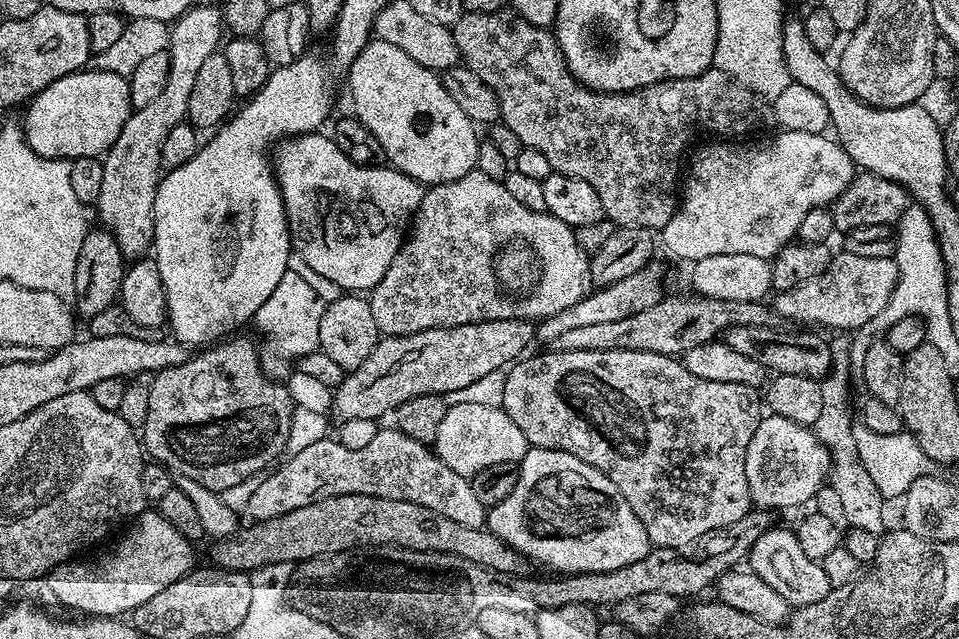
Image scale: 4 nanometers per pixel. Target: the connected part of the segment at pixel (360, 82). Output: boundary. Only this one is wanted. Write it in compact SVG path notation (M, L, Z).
M373 38L369 40L368 45L360 51L358 58L354 58L354 62L346 70L346 76L348 76L348 88L352 91L352 104L356 107L353 108L354 115L362 122L366 122L366 126L372 131L374 138L378 138L378 142L382 145L382 150L384 151L385 161L387 161L391 167L398 169L402 174L414 178L425 186L454 182L458 178L465 176L467 172L471 172L476 168L476 156L480 152L481 145L481 141L479 139L476 140L477 125L462 112L461 107L454 102L454 99L450 98L450 94L443 88L441 77L433 72L431 68L414 62L414 58L409 58L402 50L398 50L398 46L390 46L390 42L382 42L381 40Z

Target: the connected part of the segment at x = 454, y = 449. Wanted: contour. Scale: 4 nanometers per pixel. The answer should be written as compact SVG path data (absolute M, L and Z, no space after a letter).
M475 402L453 404L449 407L446 418L442 418L442 426L438 426L438 438L434 445L436 455L454 470L454 474L462 474L471 478L478 470L486 470L486 466L498 466L498 462L515 464L523 460L530 445L526 434L514 426L514 418L506 415L503 407L477 406Z

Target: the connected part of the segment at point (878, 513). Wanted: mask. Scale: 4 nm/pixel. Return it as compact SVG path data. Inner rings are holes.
M844 340L831 341L832 370L820 381L822 390L822 414L818 414L818 422L814 425L816 437L828 449L832 458L830 469L830 485L838 492L843 503L843 512L849 519L851 527L858 530L870 530L880 534L885 531L884 504L886 497L874 486L874 478L866 471L866 466L858 458L856 449L857 433L852 433L852 392L848 389L848 379L854 376L854 364L848 355L852 348Z

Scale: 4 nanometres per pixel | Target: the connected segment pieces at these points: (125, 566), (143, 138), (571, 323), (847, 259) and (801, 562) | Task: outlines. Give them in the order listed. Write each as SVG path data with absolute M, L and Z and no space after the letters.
M159 510L141 512L123 532L124 537L105 556L97 560L76 558L67 564L59 564L48 573L46 583L58 603L73 608L76 611L73 613L89 617L124 618L153 594L166 590L170 582L178 582L178 578L192 571L193 541L174 530Z
M197 6L183 12L171 25L170 39L167 46L168 57L170 58L170 74L166 78L166 86L162 86L162 94L158 98L146 102L146 106L135 109L128 117L126 126L122 126L122 134L114 142L114 146L108 149L103 157L104 169L102 170L102 194L98 194L94 205L94 211L100 215L100 220L105 229L111 232L112 237L118 242L125 258L140 258L149 251L154 240L154 198L162 179L162 165L160 155L162 154L162 142L174 126L185 123L188 107L190 106L190 94L194 91L194 81L200 73L206 58L214 54L222 44L220 40L222 33L222 12L219 7L203 8Z
M659 262L647 264L638 274L630 274L630 278L622 278L622 282L614 282L589 291L574 306L566 306L566 310L558 310L558 314L547 316L536 324L536 340L555 342L558 334L567 334L570 330L581 326L591 326L601 322L618 322L622 318L630 318L630 314L638 314L638 310L646 310L646 306L654 306L665 295L664 268Z
M840 250L835 253L826 270L798 286L794 290L776 292L774 312L777 317L785 316L788 320L797 320L800 326L816 326L821 324L824 328L860 328L871 325L873 318L888 306L894 294L894 286L898 282L898 266L893 258L861 258L858 254Z
M780 527L769 528L766 534L762 534L762 538L758 538L758 542L754 542L751 552L748 553L747 567L754 574L758 574L758 578L762 578L766 586L771 586L777 594L782 594L782 598L786 598L786 602L793 609L822 602L822 598L826 598L826 594L833 589L830 578L826 578L826 570L822 570L820 561L806 558L791 527Z

